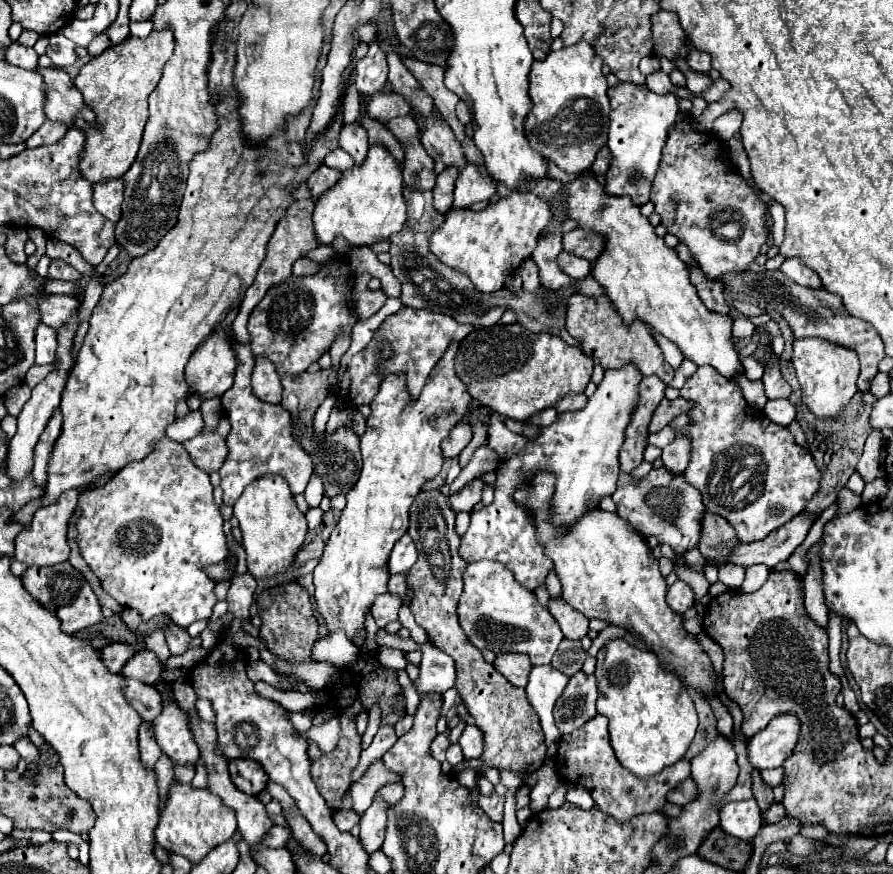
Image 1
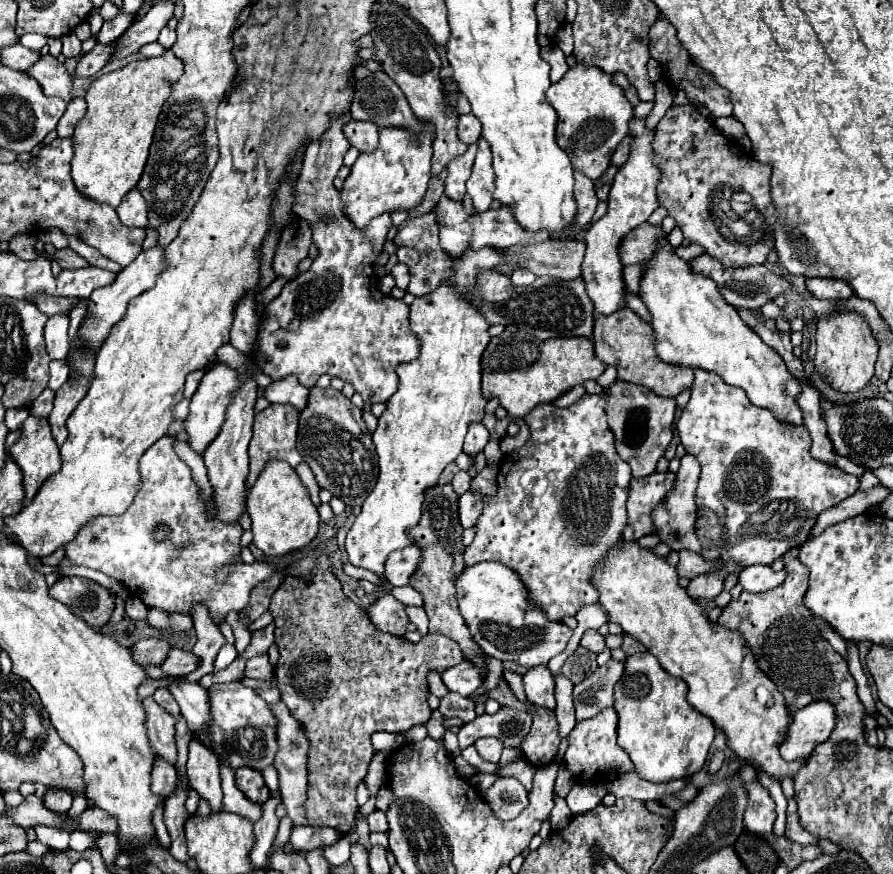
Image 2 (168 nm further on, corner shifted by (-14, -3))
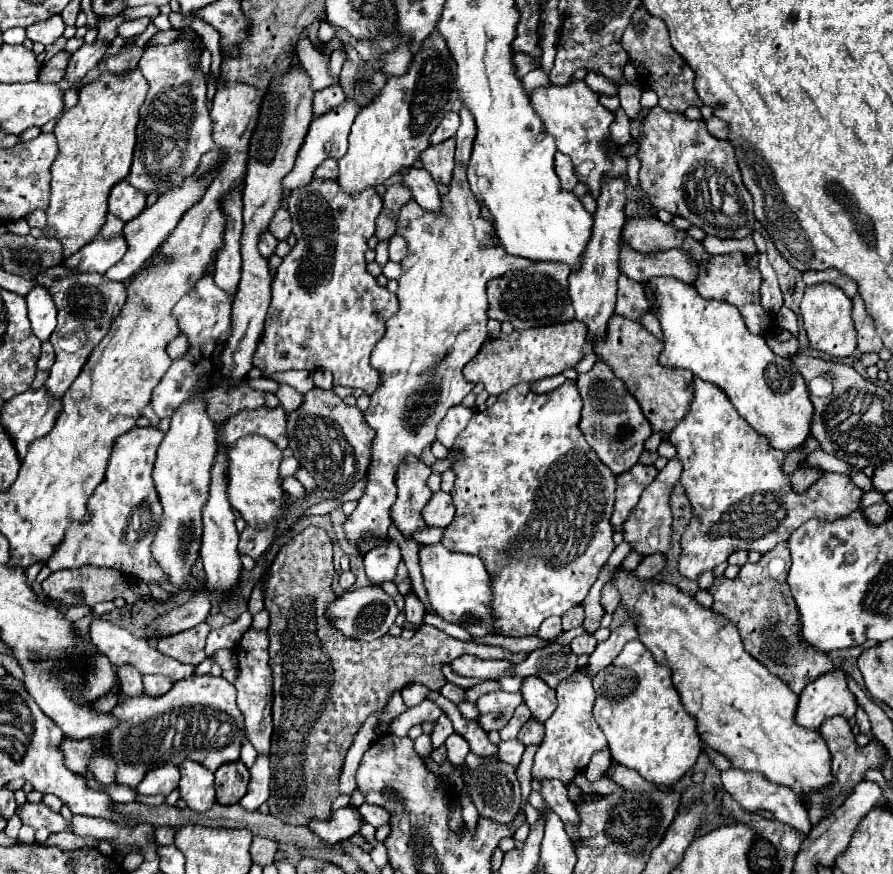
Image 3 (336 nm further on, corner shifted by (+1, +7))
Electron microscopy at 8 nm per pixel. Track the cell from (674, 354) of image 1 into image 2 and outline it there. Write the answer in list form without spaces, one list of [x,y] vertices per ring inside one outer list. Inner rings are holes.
[[[694,371],[694,375],[692,395],[682,411],[682,417],[678,419],[678,431],[686,453],[694,455],[702,467],[702,477],[696,489],[696,505],[708,507],[722,517],[724,537],[720,547],[722,569],[694,577],[688,585],[688,593],[696,601],[710,601],[724,589],[724,581],[730,573],[742,571],[744,567],[756,563],[772,565],[772,561],[780,559],[786,551],[800,547],[810,537],[818,515],[854,495],[860,489],[860,479],[840,471],[838,467],[812,459],[808,453],[810,435],[804,425],[792,427],[788,423],[780,423],[770,411],[752,407],[744,391],[728,387],[716,373]]]

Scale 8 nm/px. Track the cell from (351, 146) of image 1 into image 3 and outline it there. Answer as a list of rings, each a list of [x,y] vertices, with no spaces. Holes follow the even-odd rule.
[[[331,85],[323,91],[319,91],[313,99],[313,115],[319,117],[323,115],[325,111],[329,113],[329,109],[335,109],[337,105],[343,105],[345,103],[345,93],[341,91],[339,85]]]

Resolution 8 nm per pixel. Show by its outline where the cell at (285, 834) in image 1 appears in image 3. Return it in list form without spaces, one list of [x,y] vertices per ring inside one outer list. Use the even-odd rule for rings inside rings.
[[[343,807],[333,811],[333,815],[327,821],[309,821],[307,827],[327,845],[337,845],[339,841],[359,833],[359,825],[361,815],[355,813],[351,807]]]

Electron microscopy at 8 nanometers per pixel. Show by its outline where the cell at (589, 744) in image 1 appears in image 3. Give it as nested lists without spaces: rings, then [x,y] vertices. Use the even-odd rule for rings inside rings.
[[[577,677],[575,681],[567,679],[557,689],[557,709],[555,713],[545,721],[545,739],[535,753],[535,765],[533,765],[533,777],[537,779],[561,779],[563,783],[571,781],[579,771],[583,771],[591,759],[593,753],[607,749],[607,741],[603,731],[593,719],[593,705],[595,705],[595,691],[591,687],[589,677]]]

